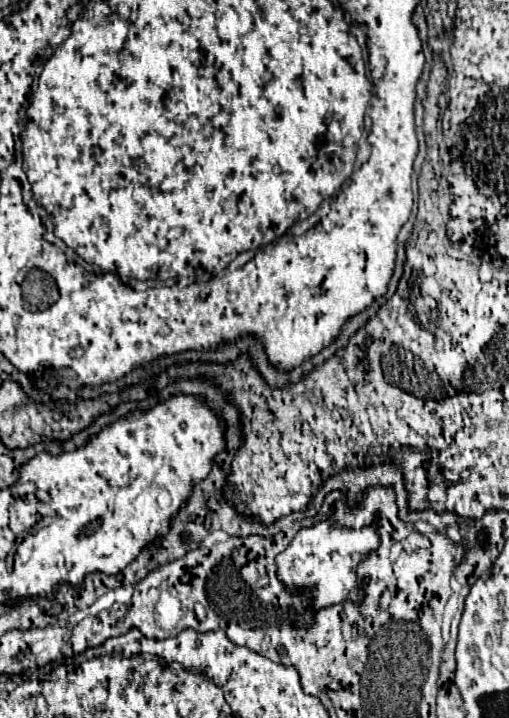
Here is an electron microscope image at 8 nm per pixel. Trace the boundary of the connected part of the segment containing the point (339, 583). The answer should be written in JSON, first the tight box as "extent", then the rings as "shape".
{"extent":[277,520,379,608],"shape":[[[329,520],[327,522],[319,522],[313,528],[303,528],[293,538],[289,548],[277,556],[279,578],[287,586],[311,586],[313,592],[309,596],[311,598],[315,596],[315,602],[313,602],[315,608],[341,604],[345,598],[361,598],[361,586],[357,584],[357,574],[353,574],[353,566],[357,566],[357,562],[361,562],[361,558],[365,558],[365,554],[369,554],[369,550],[375,550],[377,546],[379,546],[379,538],[377,538],[375,524],[365,526],[363,530],[347,530],[347,528],[337,530],[337,528],[331,526]]]}

